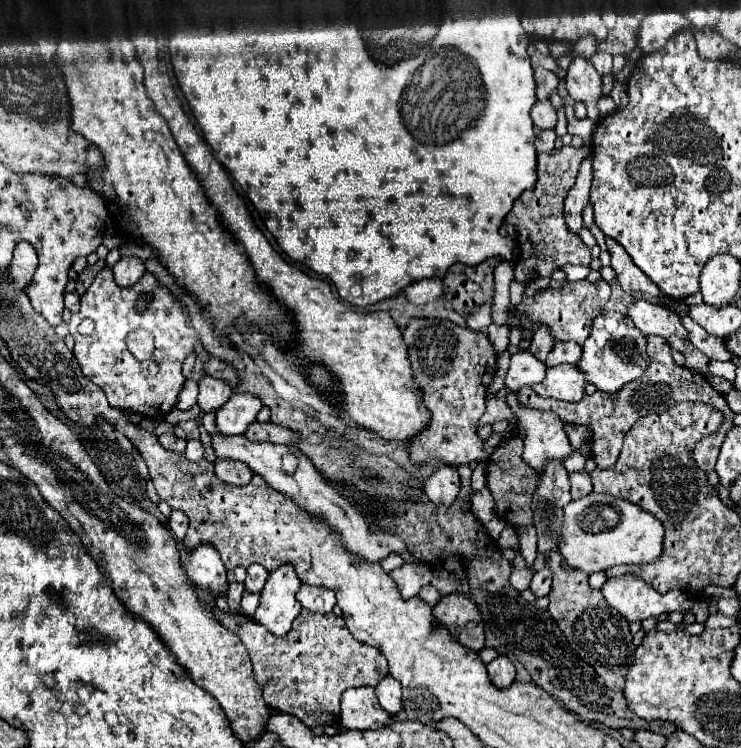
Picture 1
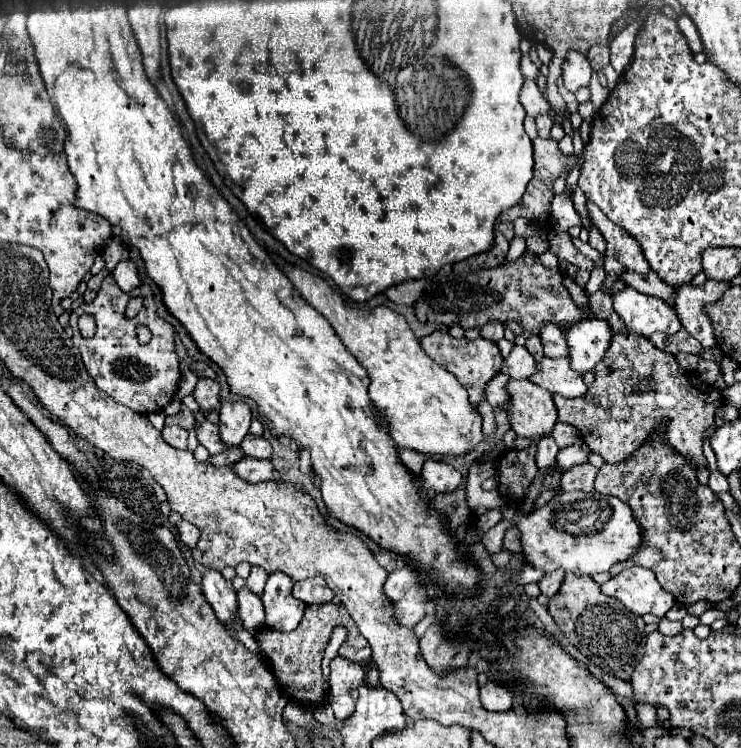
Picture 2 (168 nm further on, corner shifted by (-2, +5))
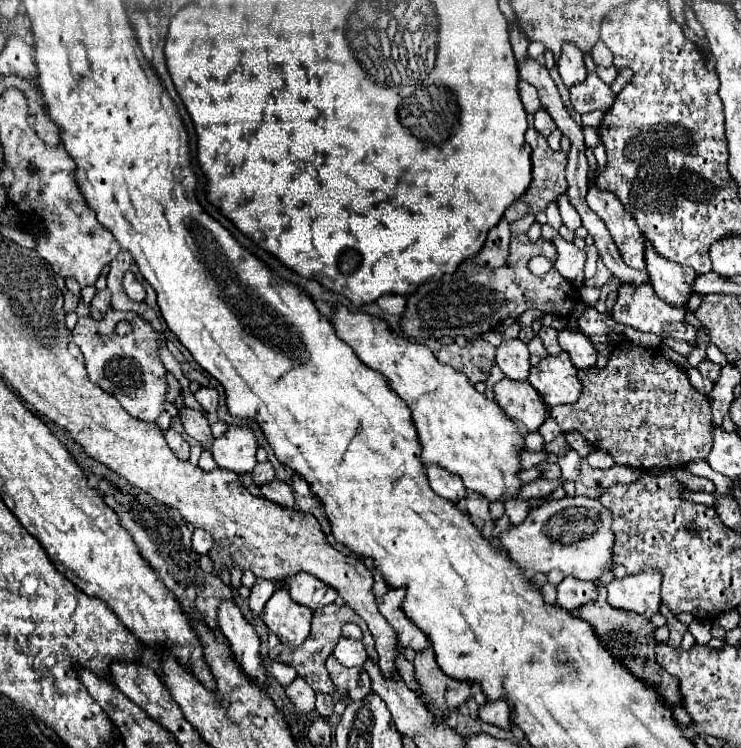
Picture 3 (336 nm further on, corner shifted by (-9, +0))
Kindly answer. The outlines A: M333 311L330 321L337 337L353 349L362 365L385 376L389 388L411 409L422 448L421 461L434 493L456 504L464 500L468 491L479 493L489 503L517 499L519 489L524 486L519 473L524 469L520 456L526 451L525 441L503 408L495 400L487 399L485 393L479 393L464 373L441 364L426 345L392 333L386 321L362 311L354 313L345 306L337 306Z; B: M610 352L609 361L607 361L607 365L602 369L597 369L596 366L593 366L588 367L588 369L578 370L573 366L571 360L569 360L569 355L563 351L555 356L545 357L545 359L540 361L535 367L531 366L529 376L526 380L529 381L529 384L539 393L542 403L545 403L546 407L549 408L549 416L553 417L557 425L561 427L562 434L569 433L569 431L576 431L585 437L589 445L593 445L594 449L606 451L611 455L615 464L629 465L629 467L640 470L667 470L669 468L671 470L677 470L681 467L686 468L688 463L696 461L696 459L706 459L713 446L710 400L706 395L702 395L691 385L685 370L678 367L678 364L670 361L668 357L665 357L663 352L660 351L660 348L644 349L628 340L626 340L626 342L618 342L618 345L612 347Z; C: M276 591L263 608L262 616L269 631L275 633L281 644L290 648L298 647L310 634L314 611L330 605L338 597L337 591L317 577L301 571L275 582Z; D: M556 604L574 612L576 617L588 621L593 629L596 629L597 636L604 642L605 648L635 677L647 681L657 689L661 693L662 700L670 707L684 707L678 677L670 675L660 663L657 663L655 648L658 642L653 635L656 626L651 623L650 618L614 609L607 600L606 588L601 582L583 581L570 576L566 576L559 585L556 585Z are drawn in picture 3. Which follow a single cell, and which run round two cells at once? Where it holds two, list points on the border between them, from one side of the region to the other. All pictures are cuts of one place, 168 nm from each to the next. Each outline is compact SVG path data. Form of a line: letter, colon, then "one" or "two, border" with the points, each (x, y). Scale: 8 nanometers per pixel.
A: two, border (426, 466), (428, 464), (436, 464), (447, 468), (460, 478), (468, 490)
B: two, border (578, 370), (576, 376), (581, 385), (578, 397), (570, 403), (557, 404), (549, 409)
C: two, border (276, 588), (283, 588), (294, 602), (308, 606), (313, 611)
D: two, border (596, 582), (596, 598), (587, 604), (583, 604), (574, 612)

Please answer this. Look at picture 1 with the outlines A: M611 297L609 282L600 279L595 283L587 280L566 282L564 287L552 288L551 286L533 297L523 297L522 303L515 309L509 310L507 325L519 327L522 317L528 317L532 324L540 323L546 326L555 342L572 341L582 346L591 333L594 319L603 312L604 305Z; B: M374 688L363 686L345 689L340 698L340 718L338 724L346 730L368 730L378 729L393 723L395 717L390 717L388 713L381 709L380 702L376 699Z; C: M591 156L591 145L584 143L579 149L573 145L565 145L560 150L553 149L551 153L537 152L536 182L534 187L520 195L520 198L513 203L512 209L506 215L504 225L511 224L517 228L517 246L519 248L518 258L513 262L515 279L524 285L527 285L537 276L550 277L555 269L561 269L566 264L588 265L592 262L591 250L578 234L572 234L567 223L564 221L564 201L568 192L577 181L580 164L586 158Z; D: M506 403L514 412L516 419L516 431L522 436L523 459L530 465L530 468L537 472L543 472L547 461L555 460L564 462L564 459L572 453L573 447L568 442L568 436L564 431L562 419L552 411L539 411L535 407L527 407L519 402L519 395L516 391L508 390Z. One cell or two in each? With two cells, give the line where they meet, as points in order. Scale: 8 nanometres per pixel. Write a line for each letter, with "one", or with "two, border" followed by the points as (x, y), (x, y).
A: one
B: one
C: one
D: one

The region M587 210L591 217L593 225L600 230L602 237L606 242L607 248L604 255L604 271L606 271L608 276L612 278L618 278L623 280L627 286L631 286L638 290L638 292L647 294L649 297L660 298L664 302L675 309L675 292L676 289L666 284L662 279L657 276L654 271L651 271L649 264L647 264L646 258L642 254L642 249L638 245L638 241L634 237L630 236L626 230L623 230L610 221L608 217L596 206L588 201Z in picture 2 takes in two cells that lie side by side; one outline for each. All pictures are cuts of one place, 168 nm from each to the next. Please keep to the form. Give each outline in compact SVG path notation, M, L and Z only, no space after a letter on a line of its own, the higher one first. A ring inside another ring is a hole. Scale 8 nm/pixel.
M588 201L587 210L593 225L600 230L607 248L604 255L604 271L612 278L619 278L623 272L637 272L638 275L647 276L651 271L638 241L610 221L608 217L596 206Z
M627 271L623 272L618 279L623 280L627 286L635 288L640 293L664 300L667 305L675 309L676 289L666 284L654 271L650 271L647 276L641 276L637 272Z

